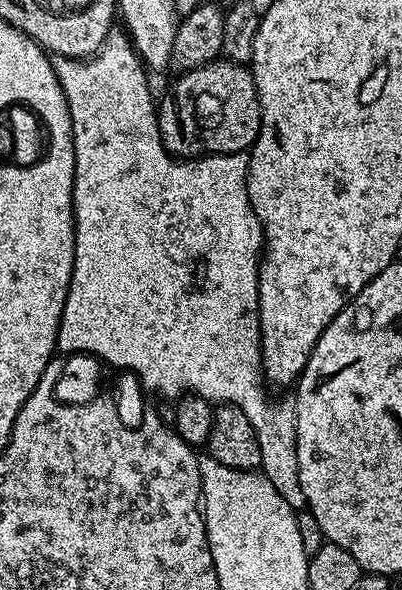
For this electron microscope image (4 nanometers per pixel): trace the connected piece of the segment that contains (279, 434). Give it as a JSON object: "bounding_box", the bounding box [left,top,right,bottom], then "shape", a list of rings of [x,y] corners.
{"bounding_box":[53,32,304,508],"shape":[[[112,32],[107,35],[106,42],[95,51],[89,58],[60,58],[54,59],[53,65],[55,67],[55,75],[59,78],[61,88],[65,92],[65,100],[67,107],[71,113],[71,127],[73,128],[73,148],[75,149],[75,179],[73,180],[73,208],[75,209],[75,255],[73,256],[73,276],[69,284],[69,292],[65,296],[65,308],[61,312],[61,320],[59,321],[59,340],[57,343],[58,349],[64,352],[82,352],[85,354],[94,355],[99,361],[108,366],[116,366],[119,372],[131,371],[143,383],[143,389],[148,395],[156,394],[159,398],[171,398],[170,400],[178,400],[185,394],[196,394],[201,396],[205,401],[212,404],[226,404],[229,406],[236,406],[241,408],[241,412],[245,412],[245,416],[249,416],[249,424],[253,424],[253,428],[257,432],[257,440],[261,444],[261,460],[263,465],[261,467],[262,473],[266,474],[268,480],[273,484],[273,488],[277,488],[277,492],[281,492],[281,496],[287,498],[287,503],[296,508],[304,505],[303,493],[301,492],[301,476],[297,468],[297,444],[295,443],[295,412],[290,401],[274,402],[273,399],[267,395],[268,387],[265,385],[263,377],[263,349],[259,343],[259,264],[263,256],[263,226],[260,222],[255,221],[255,213],[253,212],[253,204],[249,200],[249,192],[247,191],[247,159],[246,153],[242,154],[208,154],[200,157],[198,160],[184,160],[176,158],[165,148],[163,138],[159,134],[159,115],[157,113],[156,99],[151,99],[151,90],[147,87],[148,71],[145,69],[140,57],[136,54],[134,46],[129,41],[126,33]]]}

